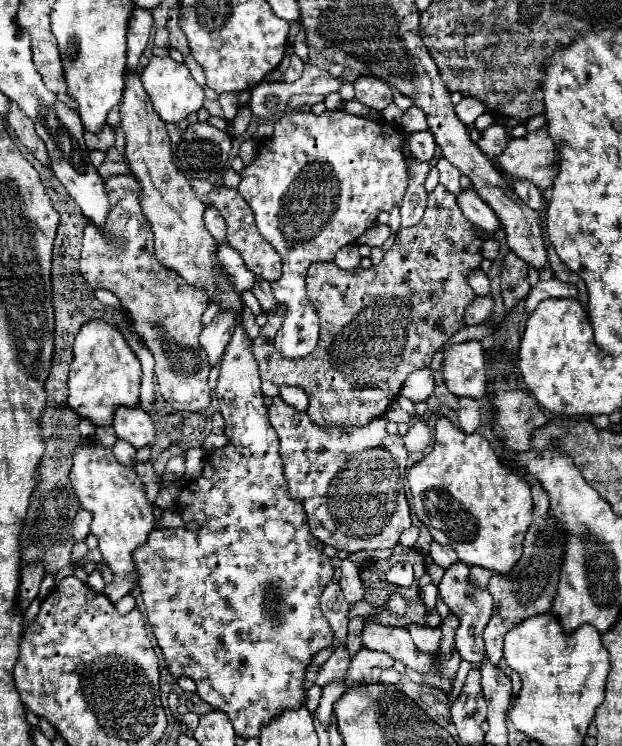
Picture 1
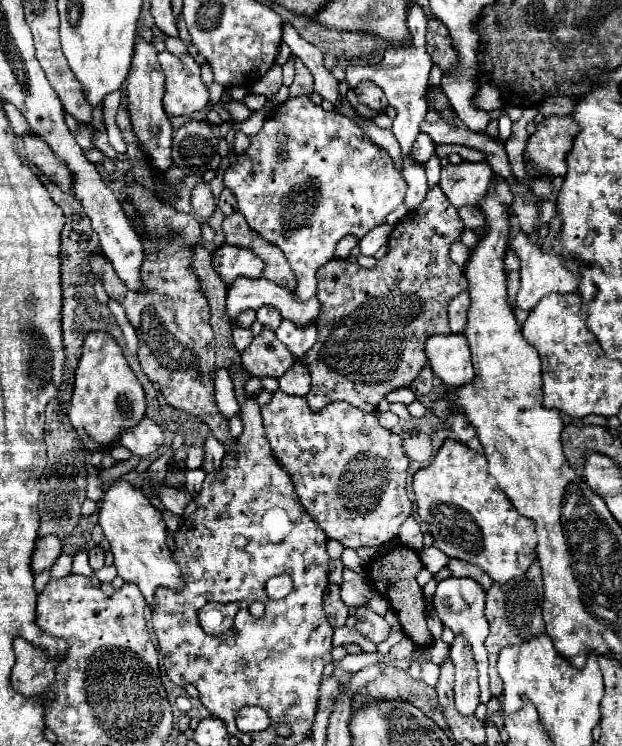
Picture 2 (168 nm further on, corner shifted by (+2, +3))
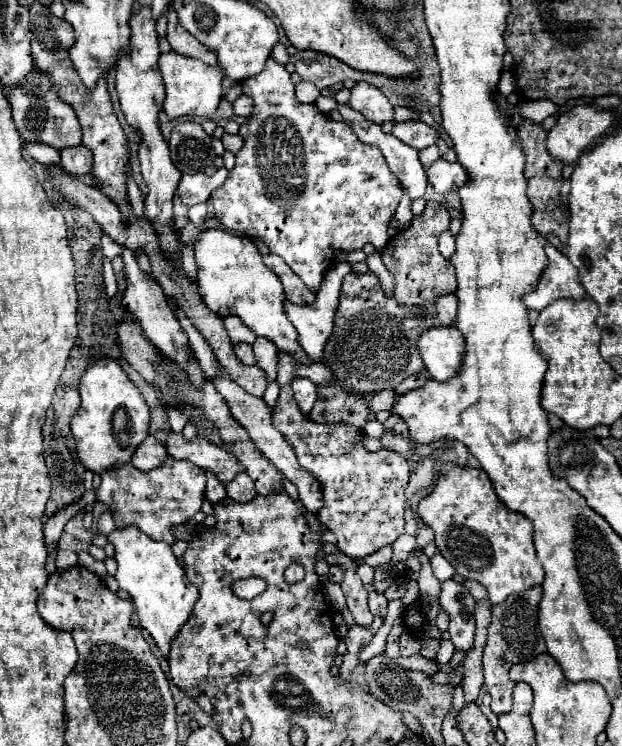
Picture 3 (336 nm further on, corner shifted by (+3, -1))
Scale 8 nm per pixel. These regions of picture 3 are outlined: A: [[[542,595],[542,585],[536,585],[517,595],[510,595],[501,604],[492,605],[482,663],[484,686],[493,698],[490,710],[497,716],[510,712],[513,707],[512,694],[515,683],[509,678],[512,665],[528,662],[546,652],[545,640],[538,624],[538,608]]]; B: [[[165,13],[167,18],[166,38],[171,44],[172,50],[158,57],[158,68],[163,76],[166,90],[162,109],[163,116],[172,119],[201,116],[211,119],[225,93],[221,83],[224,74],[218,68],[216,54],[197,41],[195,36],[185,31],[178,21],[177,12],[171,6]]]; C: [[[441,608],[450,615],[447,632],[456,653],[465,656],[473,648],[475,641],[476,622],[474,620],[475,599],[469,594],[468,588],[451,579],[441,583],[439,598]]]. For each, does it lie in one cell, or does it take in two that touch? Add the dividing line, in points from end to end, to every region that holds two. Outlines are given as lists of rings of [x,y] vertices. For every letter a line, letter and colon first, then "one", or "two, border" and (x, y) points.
A: one
B: two, border (172, 48), (178, 53), (201, 59), (207, 65), (217, 67)
C: one

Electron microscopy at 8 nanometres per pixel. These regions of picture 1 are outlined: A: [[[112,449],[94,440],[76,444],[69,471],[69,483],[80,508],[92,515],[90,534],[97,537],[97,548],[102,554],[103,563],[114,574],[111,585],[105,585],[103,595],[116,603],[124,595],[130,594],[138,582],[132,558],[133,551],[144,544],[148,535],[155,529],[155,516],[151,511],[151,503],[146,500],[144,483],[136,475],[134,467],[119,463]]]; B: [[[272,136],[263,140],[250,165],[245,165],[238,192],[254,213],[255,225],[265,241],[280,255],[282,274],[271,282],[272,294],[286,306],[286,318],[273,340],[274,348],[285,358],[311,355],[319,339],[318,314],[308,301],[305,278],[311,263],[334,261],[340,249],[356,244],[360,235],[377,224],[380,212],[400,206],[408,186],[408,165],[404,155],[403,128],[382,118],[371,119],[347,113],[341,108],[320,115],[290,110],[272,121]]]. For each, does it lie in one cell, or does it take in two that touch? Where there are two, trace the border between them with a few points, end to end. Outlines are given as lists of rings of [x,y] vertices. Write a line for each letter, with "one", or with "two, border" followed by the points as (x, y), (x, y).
A: one
B: one

